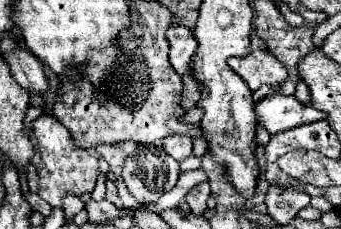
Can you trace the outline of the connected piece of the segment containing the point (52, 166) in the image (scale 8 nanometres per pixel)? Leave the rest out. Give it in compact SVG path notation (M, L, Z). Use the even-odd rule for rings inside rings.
M43 113L41 117L35 119L33 123L33 131L35 137L39 141L39 151L41 151L41 159L43 163L39 165L39 197L43 201L47 201L51 207L59 207L63 209L63 199L67 195L75 195L75 197L83 197L85 193L91 193L95 189L97 177L99 177L99 159L93 151L89 149L81 149L73 143L73 137L69 135L69 131L65 131L65 125L55 119L53 115Z

